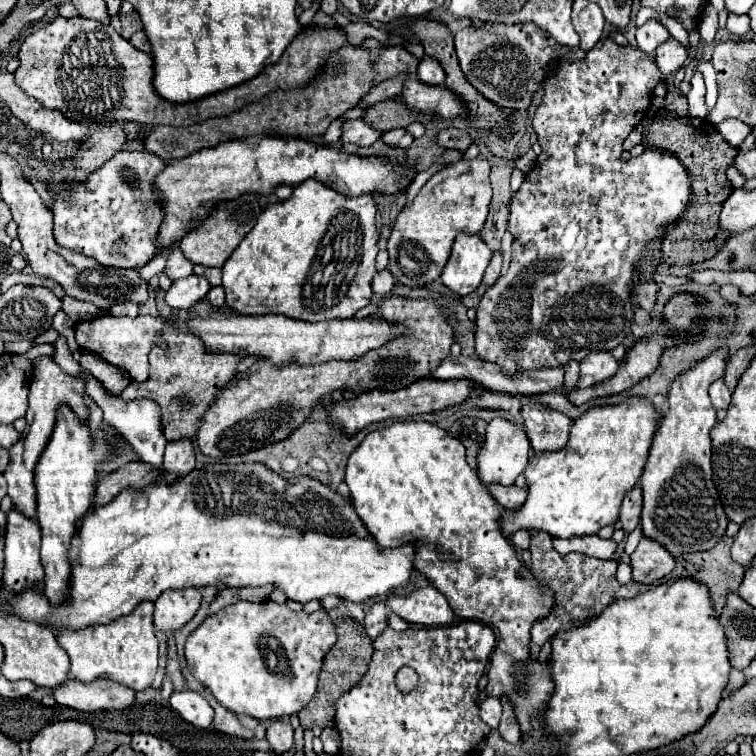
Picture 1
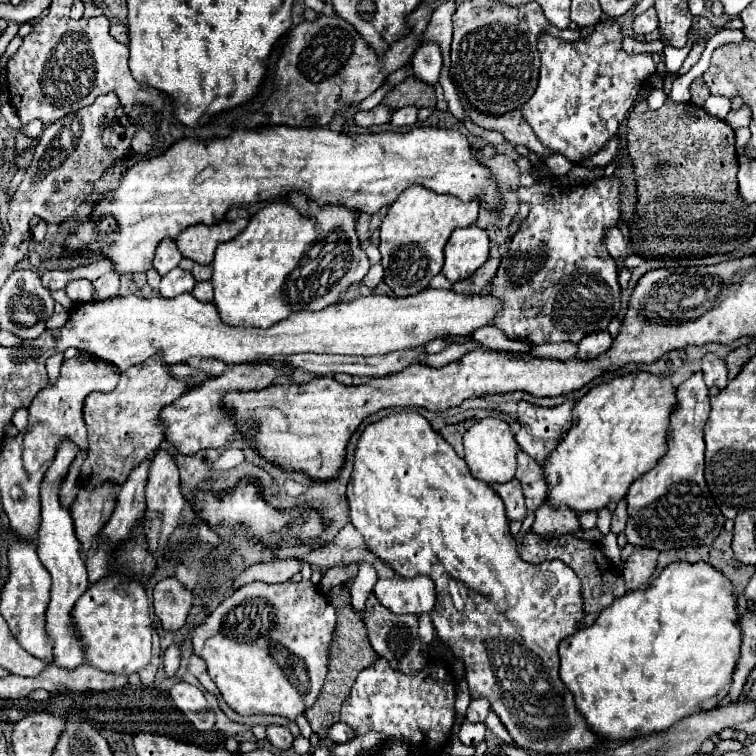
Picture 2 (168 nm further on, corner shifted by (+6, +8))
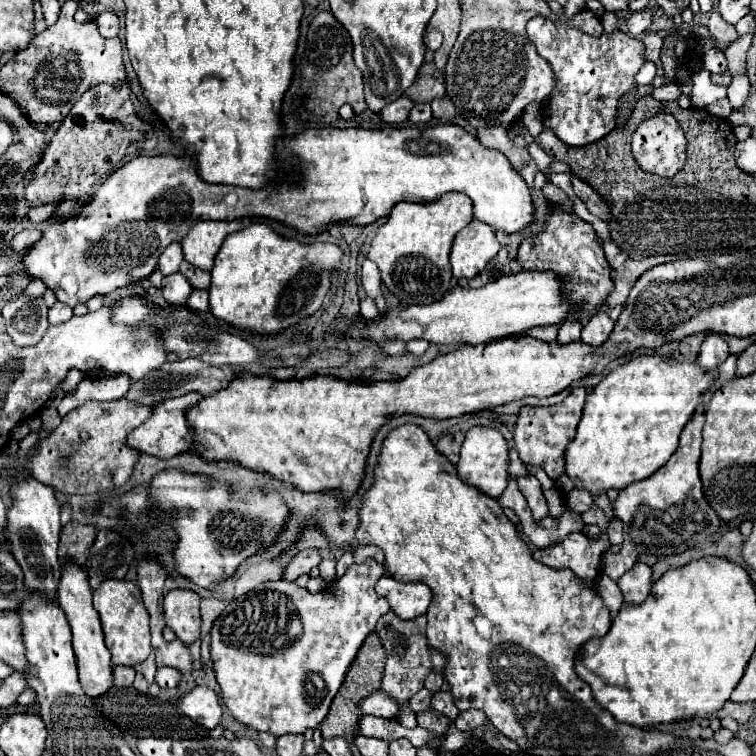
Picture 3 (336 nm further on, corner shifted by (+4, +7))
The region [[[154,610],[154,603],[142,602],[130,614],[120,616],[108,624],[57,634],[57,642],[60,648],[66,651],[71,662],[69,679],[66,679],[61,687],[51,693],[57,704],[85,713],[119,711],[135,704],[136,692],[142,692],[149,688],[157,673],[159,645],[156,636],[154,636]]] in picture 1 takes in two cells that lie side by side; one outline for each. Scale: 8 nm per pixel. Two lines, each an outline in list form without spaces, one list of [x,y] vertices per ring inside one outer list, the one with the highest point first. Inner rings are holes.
[[[142,602],[130,614],[120,616],[108,624],[57,634],[60,648],[70,657],[69,679],[90,683],[98,678],[105,678],[136,692],[149,688],[159,663],[159,645],[154,636],[154,610],[154,603]]]
[[[105,678],[90,683],[66,679],[51,694],[57,704],[85,713],[124,710],[135,704],[136,697],[136,691]]]

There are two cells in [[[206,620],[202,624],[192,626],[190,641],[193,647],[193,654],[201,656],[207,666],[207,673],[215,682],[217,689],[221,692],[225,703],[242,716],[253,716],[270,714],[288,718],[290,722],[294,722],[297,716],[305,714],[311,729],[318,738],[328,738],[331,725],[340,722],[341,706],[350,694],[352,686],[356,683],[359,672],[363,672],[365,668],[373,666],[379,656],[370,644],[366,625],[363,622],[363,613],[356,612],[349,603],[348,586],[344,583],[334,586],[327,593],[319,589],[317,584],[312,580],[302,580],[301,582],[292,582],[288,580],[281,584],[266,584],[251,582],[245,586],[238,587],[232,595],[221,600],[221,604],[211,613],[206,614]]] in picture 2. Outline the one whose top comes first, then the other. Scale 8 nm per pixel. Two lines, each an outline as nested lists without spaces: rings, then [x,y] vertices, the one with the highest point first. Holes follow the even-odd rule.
[[[288,580],[274,585],[251,582],[223,598],[221,604],[205,617],[208,618],[202,624],[192,626],[190,641],[193,654],[204,659],[207,673],[234,712],[242,716],[277,714],[294,722],[297,716],[305,714],[319,700],[331,661],[337,612],[312,580]]]
[[[344,583],[338,584],[325,593],[325,597],[337,612],[335,639],[332,639],[331,643],[331,661],[329,661],[323,691],[313,707],[305,712],[305,718],[318,738],[329,737],[331,725],[341,721],[341,706],[356,683],[359,672],[373,666],[379,658],[370,644],[367,628],[363,622],[363,613],[356,612],[349,603],[348,586]]]

